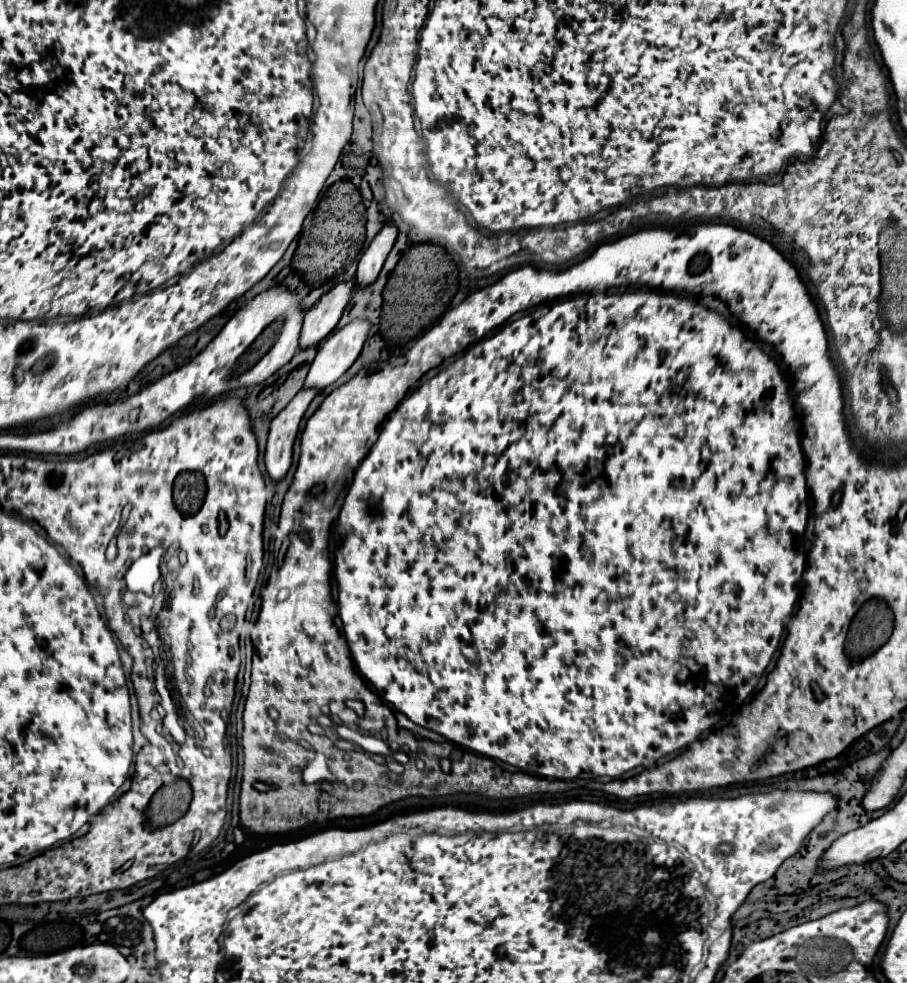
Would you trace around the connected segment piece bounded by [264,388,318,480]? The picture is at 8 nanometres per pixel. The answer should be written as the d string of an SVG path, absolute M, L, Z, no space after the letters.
M302 388L292 398L292 402L272 420L270 436L268 436L268 446L266 446L266 454L264 454L264 464L266 464L266 470L268 470L272 480L284 478L286 472L290 470L294 438L298 434L300 420L304 416L308 404L316 396L316 392L318 390Z

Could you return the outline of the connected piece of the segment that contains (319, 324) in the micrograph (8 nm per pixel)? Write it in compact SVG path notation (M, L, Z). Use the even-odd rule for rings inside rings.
M354 280L336 284L306 312L300 334L300 348L308 348L314 346L316 342L322 342L336 328L354 290L356 290Z

